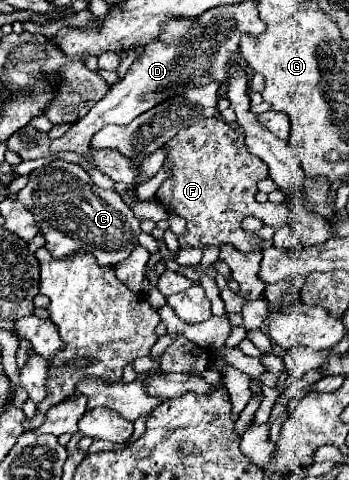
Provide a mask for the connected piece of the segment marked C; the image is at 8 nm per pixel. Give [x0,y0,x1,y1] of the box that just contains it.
[16,159,142,265]

